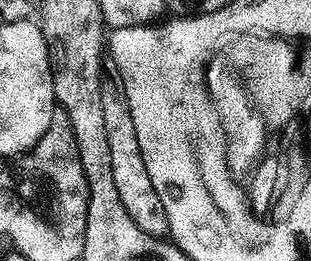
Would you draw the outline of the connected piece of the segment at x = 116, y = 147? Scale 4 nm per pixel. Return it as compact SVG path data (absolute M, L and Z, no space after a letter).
M109 83L102 86L101 102L103 103L103 124L106 125L107 143L110 144L111 175L114 176L115 187L118 188L119 199L127 207L127 213L143 231L162 237L169 232L167 215L161 209L159 195L155 195L155 186L151 183L151 175L147 175L147 163L143 163L143 151L139 151L139 139L132 122L130 109L118 88Z

